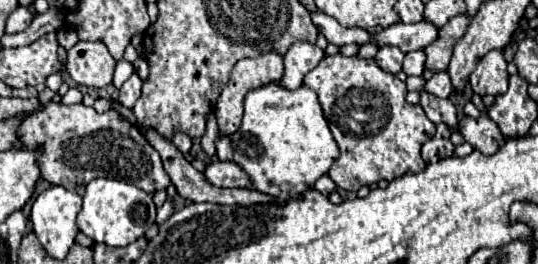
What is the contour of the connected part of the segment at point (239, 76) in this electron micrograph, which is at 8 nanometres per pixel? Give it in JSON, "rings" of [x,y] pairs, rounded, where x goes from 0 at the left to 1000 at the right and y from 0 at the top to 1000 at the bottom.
{"rings":[[[498,197],[498,205],[487,205],[487,212],[476,212],[476,220],[454,220],[454,227],[442,227],[431,280],[428,280],[428,303],[420,318],[420,333],[413,341],[405,386],[401,386],[401,409],[398,409],[398,432],[401,432],[401,462],[405,462],[405,515],[431,515],[442,485],[446,485],[446,462],[450,462],[450,432],[454,432],[454,364],[457,348],[472,341],[472,333],[483,333],[483,326],[494,326],[502,311],[520,311],[528,280],[528,242],[524,242],[524,212],[520,205],[509,205],[509,197]]]}

